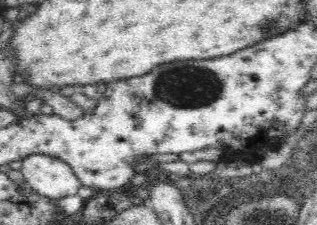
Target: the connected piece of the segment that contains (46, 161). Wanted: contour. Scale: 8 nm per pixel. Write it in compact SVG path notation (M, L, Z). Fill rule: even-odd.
M34 153L22 160L21 172L24 182L36 193L57 201L64 196L77 194L82 186L73 168L46 153Z

